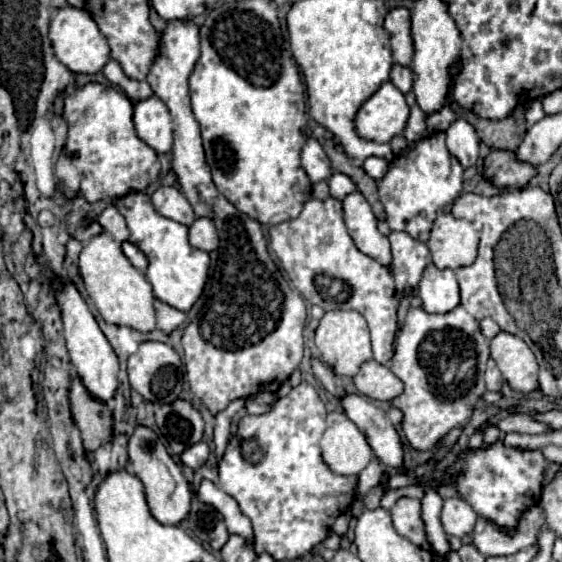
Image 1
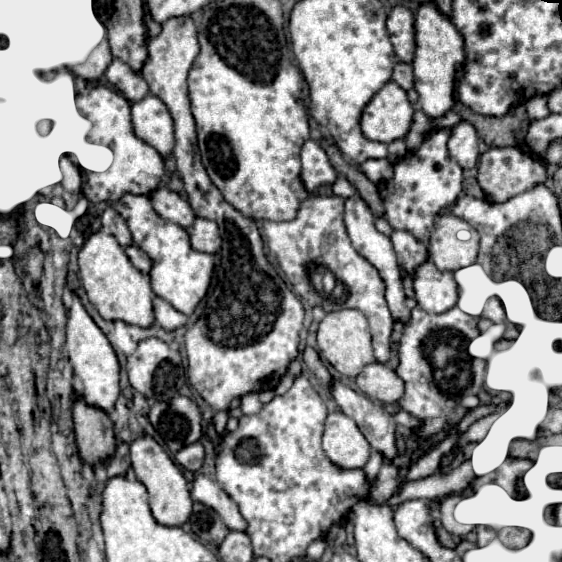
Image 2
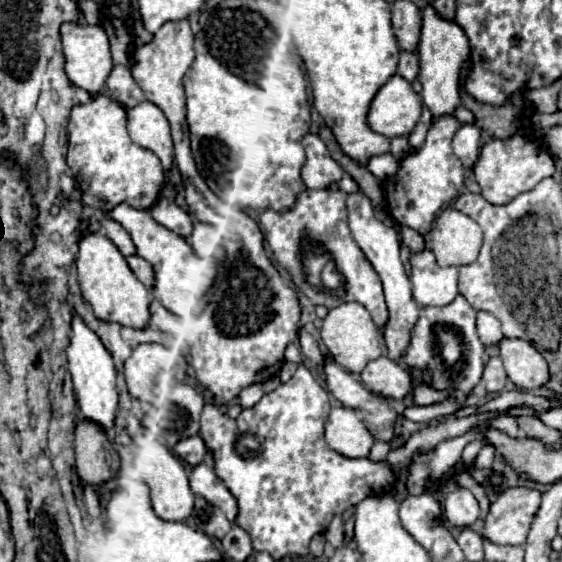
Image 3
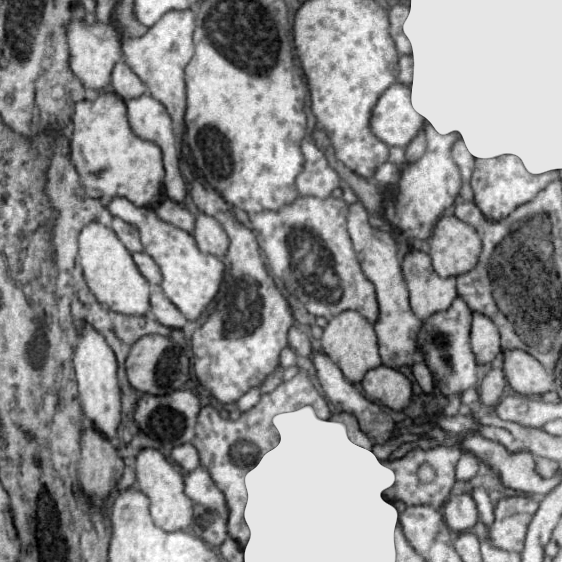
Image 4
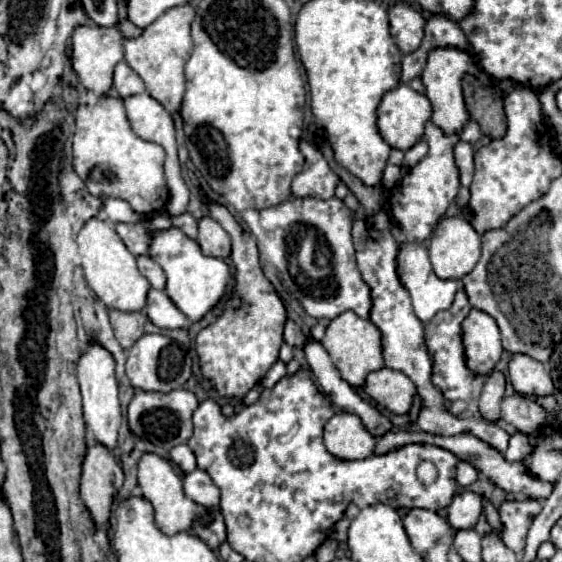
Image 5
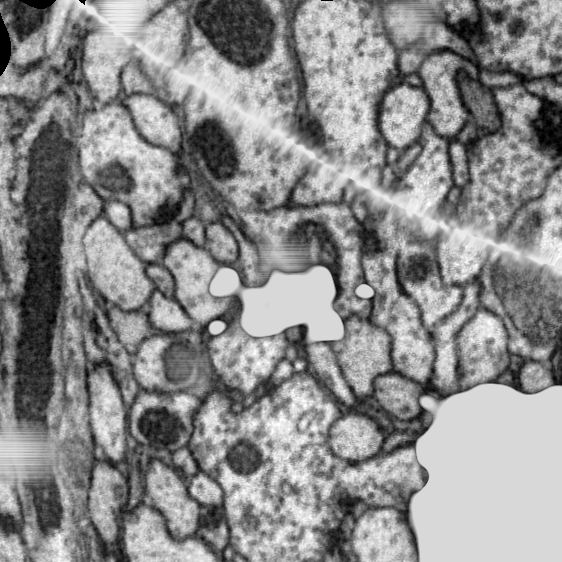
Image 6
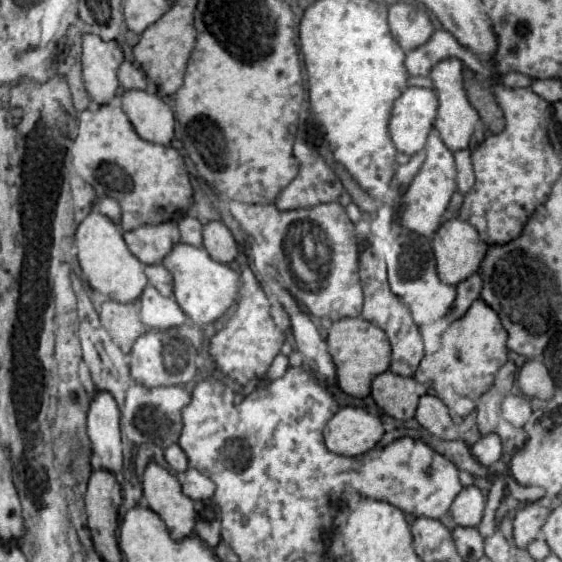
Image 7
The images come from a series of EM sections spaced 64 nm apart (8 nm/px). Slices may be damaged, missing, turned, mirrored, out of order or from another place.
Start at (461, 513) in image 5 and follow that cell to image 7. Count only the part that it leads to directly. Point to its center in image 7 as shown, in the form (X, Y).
(467, 509)

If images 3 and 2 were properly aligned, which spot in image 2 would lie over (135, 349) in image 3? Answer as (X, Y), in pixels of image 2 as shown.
(137, 342)

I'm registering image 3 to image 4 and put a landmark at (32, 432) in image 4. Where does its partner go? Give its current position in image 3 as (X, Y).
(30, 439)

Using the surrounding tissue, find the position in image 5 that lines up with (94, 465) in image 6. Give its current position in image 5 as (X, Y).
(89, 462)

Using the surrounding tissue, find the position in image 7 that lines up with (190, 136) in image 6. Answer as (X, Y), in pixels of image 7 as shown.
(185, 133)

